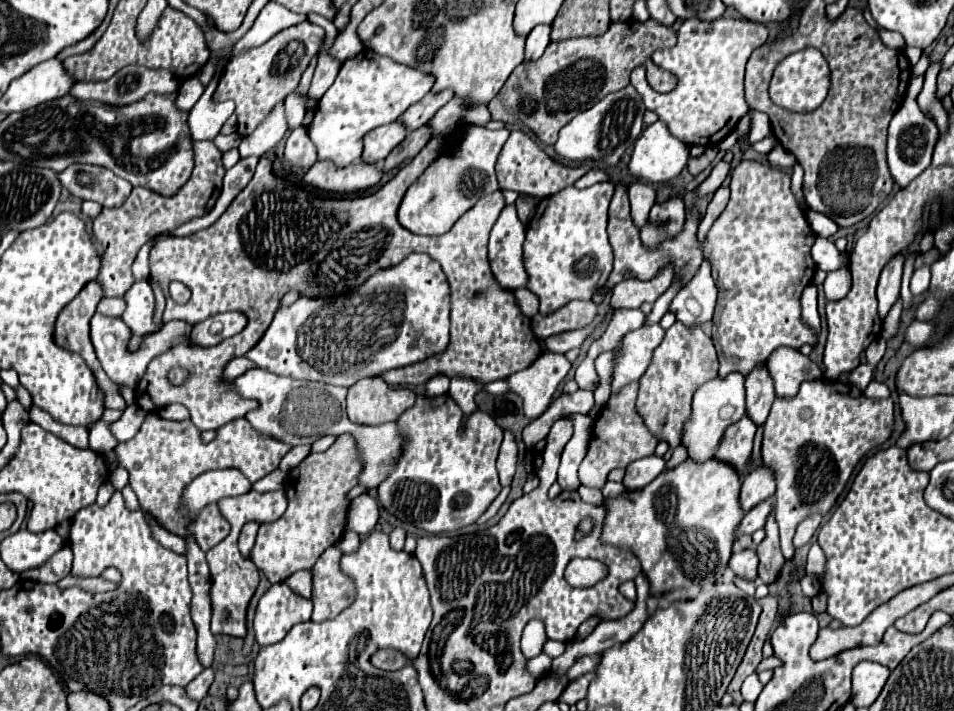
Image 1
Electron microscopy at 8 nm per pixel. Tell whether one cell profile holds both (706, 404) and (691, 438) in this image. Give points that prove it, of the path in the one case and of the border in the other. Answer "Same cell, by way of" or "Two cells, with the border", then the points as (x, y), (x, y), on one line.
Same cell, by way of (700, 421)

